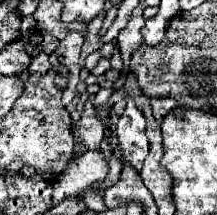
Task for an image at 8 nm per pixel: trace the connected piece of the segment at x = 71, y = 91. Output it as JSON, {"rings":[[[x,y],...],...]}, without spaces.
{"rings":[[[76,31],[68,33],[68,37],[64,41],[60,41],[58,49],[54,51],[58,61],[70,71],[70,77],[68,77],[68,87],[64,89],[62,93],[62,105],[68,107],[68,103],[74,99],[76,95],[76,85],[78,85],[78,73],[80,73],[80,49],[82,49],[82,43],[84,43],[84,37]]]}

